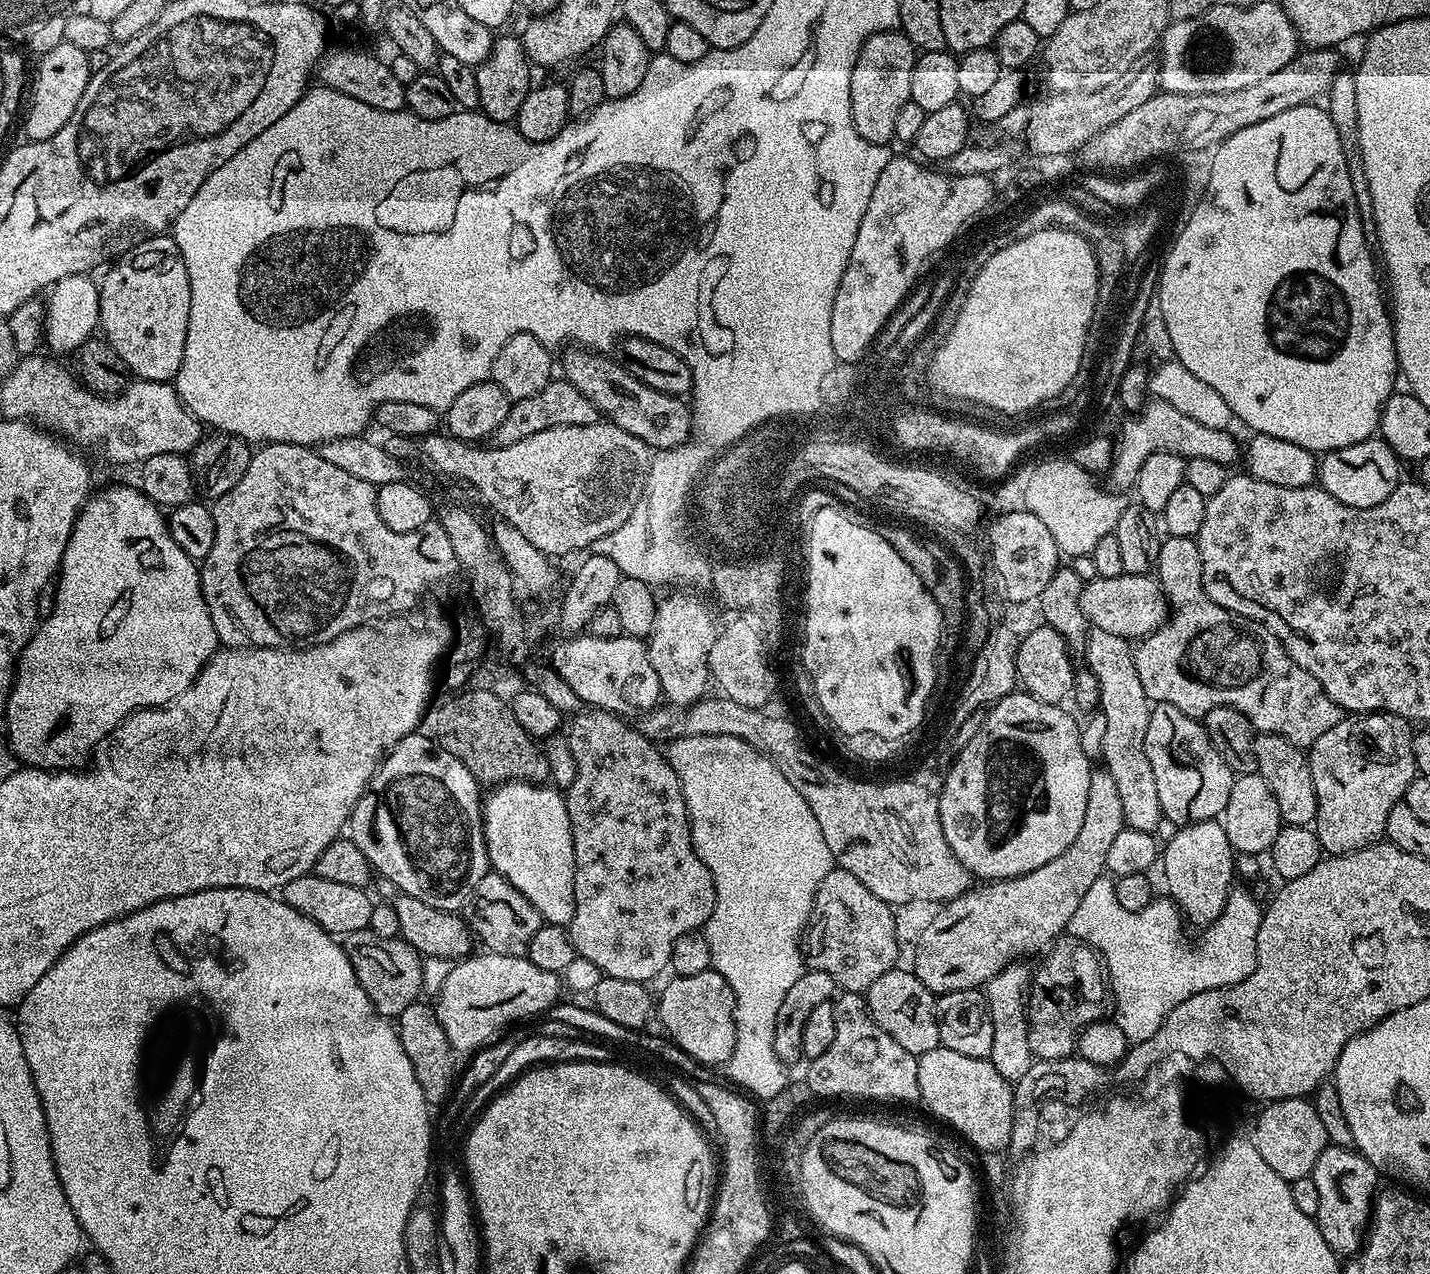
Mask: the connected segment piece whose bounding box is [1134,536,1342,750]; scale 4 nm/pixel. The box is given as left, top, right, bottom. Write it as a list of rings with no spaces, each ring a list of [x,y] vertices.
[[[1168,536],[1161,539],[1154,572],[1159,579],[1160,587],[1164,589],[1170,615],[1159,630],[1151,632],[1149,636],[1139,641],[1138,647],[1134,652],[1138,679],[1142,681],[1142,690],[1146,690],[1149,701],[1157,704],[1178,706],[1178,710],[1182,710],[1187,716],[1193,718],[1202,718],[1210,710],[1214,710],[1218,706],[1230,706],[1234,710],[1246,714],[1246,718],[1252,724],[1253,728],[1256,729],[1257,733],[1263,734],[1269,732],[1270,734],[1278,734],[1305,750],[1311,748],[1314,742],[1318,742],[1318,738],[1322,738],[1322,734],[1326,734],[1326,730],[1330,730],[1333,726],[1338,726],[1338,722],[1342,719],[1342,709],[1332,701],[1330,694],[1326,694],[1326,690],[1322,690],[1322,682],[1318,682],[1318,678],[1314,678],[1314,674],[1302,670],[1288,657],[1288,651],[1282,646],[1280,639],[1265,624],[1259,624],[1256,620],[1240,616],[1237,612],[1231,612],[1222,606],[1218,606],[1204,593],[1204,586],[1200,583],[1200,555],[1198,554],[1198,546],[1193,537]]]

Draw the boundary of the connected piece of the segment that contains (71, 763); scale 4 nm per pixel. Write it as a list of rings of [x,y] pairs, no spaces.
[[[116,484],[113,488],[104,488],[99,492],[100,489],[88,497],[88,501],[84,503],[84,509],[74,522],[70,542],[66,542],[66,550],[62,554],[56,580],[56,601],[52,607],[52,613],[39,621],[36,631],[28,640],[28,645],[20,651],[20,659],[16,662],[12,682],[12,692],[8,695],[8,708],[2,713],[3,719],[8,719],[8,729],[6,729],[8,745],[12,747],[17,761],[30,768],[79,769],[95,752],[102,738],[106,738],[106,734],[113,732],[127,716],[131,716],[133,712],[139,712],[142,708],[162,708],[176,701],[186,690],[190,690],[198,674],[207,666],[209,658],[215,656],[218,651],[214,622],[210,618],[210,610],[202,594],[197,561],[191,560],[182,550],[182,546],[174,542],[174,538],[168,532],[165,513],[136,486],[127,488],[124,484]]]

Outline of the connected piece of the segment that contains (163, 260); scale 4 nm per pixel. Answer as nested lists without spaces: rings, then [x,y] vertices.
[[[168,234],[152,236],[124,253],[108,270],[98,284],[103,339],[118,350],[118,358],[126,362],[133,377],[175,381],[190,322],[190,278],[176,241]]]

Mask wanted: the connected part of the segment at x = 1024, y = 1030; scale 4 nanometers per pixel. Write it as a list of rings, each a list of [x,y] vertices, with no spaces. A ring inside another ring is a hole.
[[[1024,962],[1007,964],[986,985],[988,1009],[994,1026],[994,1046],[990,1046],[988,1059],[991,1060],[994,1070],[998,1070],[998,1074],[1002,1074],[1002,1078],[1009,1082],[1020,1080],[1022,1074],[1026,1074],[1026,1070],[1030,1070],[1034,1063],[1028,1038],[1026,997],[1030,991],[1030,968],[1026,965]]]

